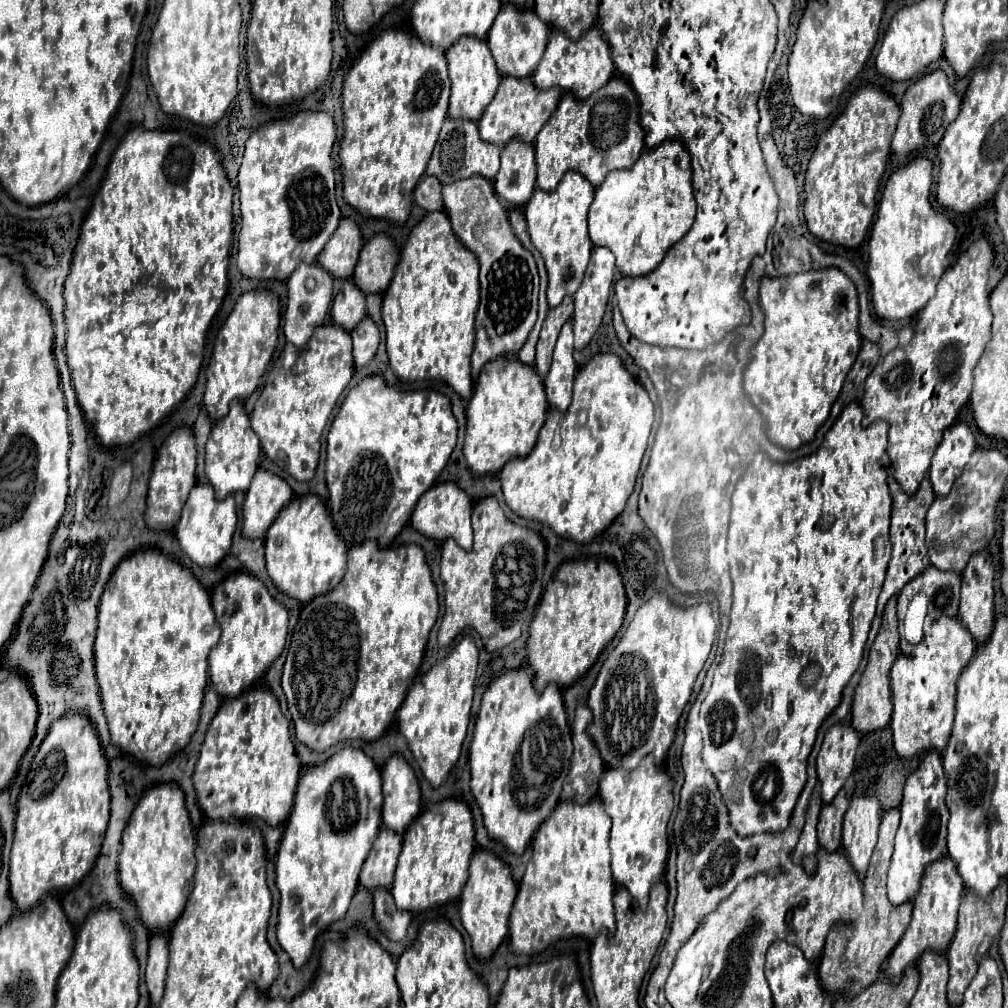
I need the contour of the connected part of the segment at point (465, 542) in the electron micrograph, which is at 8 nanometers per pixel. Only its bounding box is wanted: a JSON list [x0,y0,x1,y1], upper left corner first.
[411,482,473,550]

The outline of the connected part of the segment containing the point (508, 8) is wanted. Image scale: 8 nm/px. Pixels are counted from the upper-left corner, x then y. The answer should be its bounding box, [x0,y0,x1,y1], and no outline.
[487,4,549,76]

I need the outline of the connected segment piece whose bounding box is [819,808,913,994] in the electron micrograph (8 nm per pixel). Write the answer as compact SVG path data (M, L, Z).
M889 808L881 816L879 824L879 838L869 862L869 868L865 872L863 880L863 912L855 922L837 922L833 924L831 932L827 934L827 942L823 948L821 956L821 966L819 966L819 980L825 990L839 994L849 990L851 994L857 994L863 988L867 988L871 982L877 980L881 966L889 958L891 950L899 944L909 920L911 920L911 902L905 902L901 906L893 906L887 900L887 890L885 890L885 876L889 868L889 858L893 852L893 840L895 832L899 826L899 808Z

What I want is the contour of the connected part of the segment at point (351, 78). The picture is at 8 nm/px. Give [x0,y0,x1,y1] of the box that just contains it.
[341,30,449,224]

